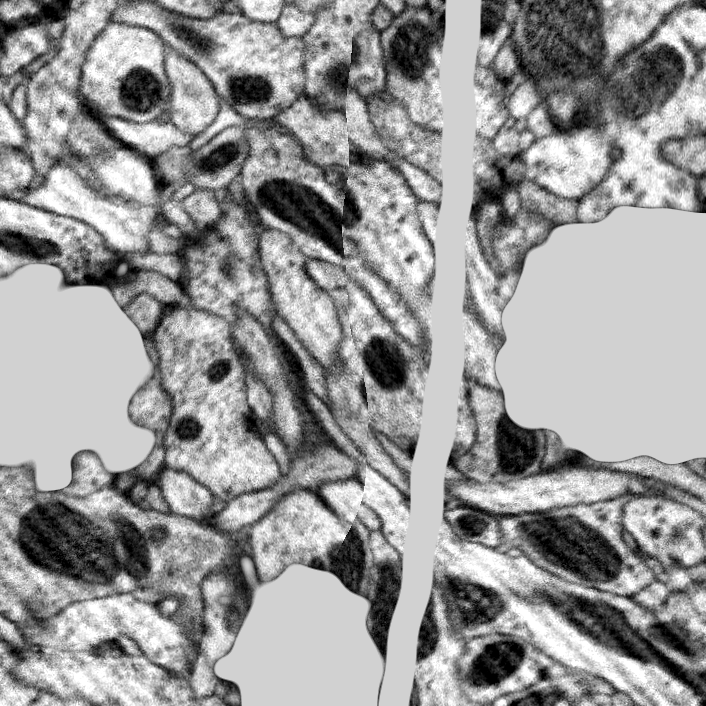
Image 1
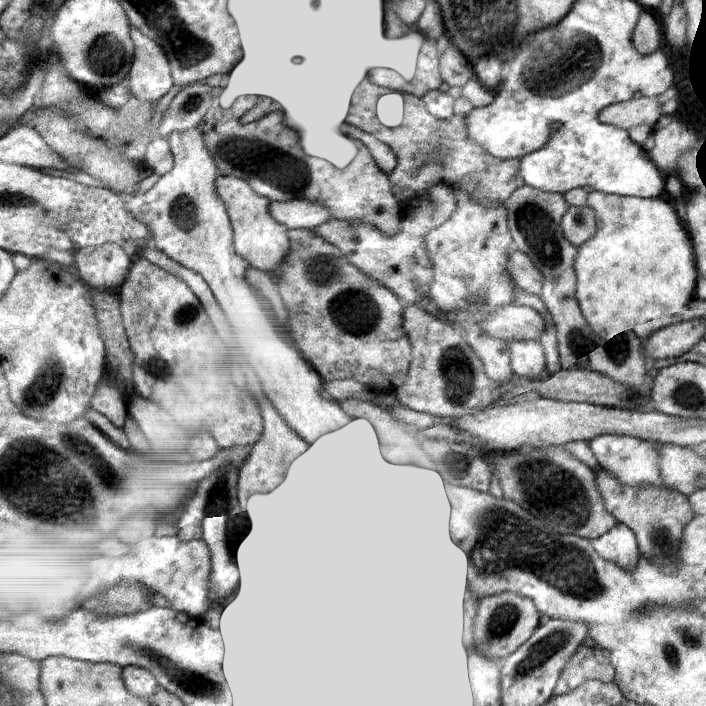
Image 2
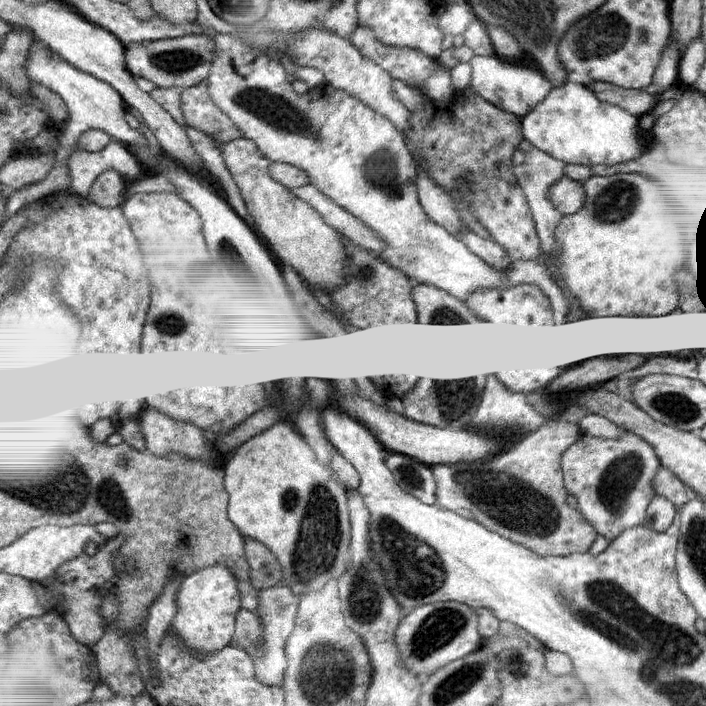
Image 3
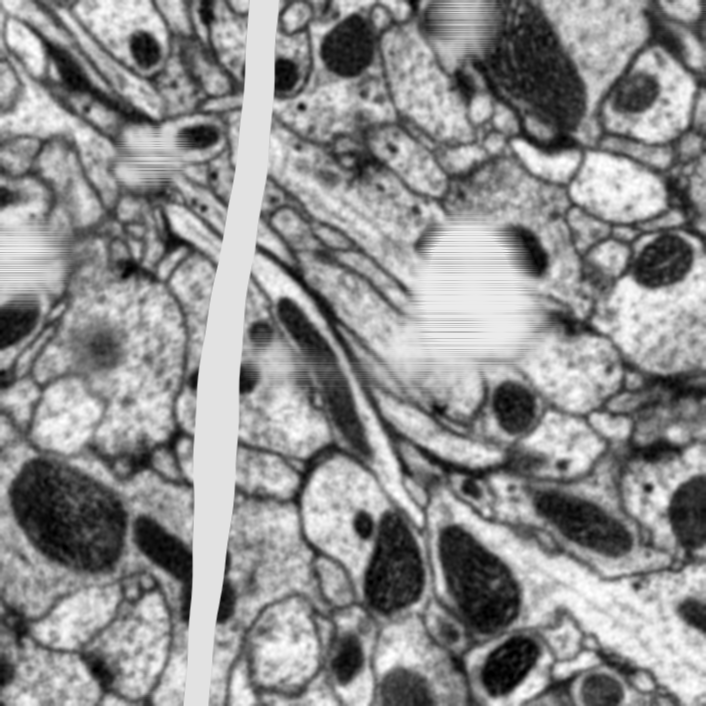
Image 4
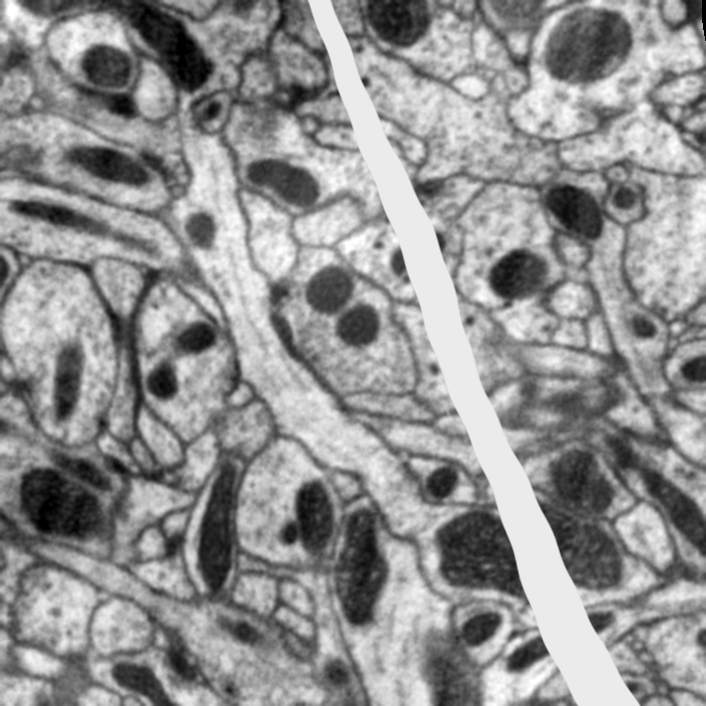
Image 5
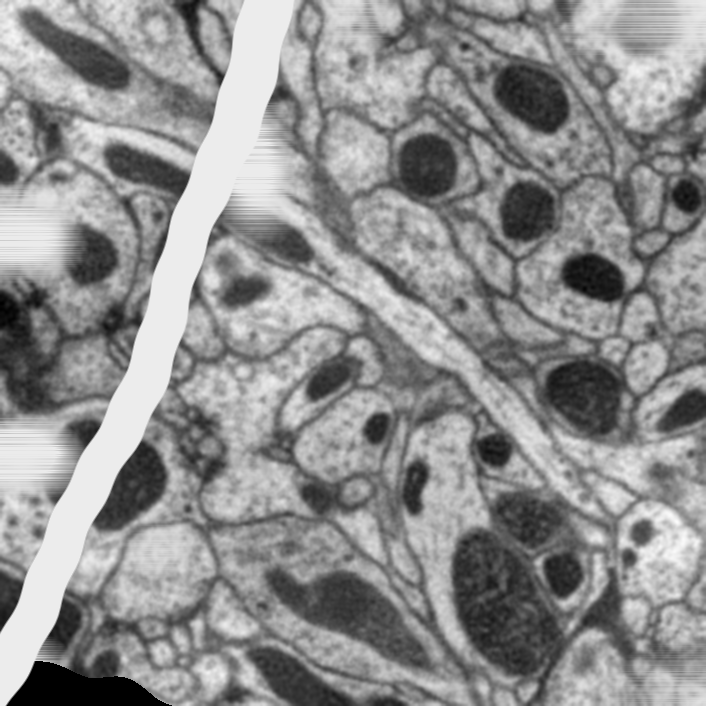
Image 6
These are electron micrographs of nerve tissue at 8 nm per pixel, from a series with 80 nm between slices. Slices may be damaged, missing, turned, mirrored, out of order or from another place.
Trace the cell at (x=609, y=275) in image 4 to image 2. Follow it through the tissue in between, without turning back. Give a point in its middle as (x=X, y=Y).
(x=580, y=225)

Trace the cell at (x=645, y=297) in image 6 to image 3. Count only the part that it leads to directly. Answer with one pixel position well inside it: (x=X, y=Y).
(x=356, y=156)

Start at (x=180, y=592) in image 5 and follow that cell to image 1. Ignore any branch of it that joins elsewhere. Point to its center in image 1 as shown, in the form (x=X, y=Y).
(x=167, y=643)

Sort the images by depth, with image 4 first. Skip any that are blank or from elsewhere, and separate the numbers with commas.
4, 3, 1, 2, 5, 6

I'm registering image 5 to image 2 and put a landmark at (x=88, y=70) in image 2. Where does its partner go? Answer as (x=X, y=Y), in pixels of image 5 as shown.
(x=81, y=82)

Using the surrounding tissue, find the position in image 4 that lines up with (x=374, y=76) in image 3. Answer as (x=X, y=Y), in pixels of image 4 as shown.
(x=417, y=153)

